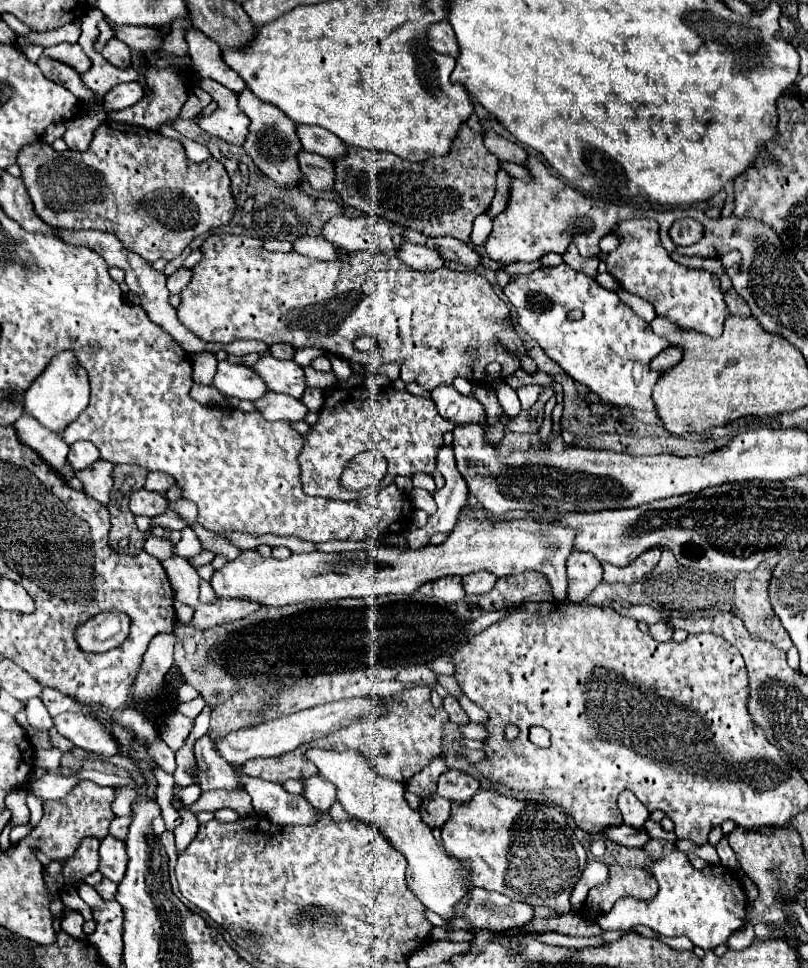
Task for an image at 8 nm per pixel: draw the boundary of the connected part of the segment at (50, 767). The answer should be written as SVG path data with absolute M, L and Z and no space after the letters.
M39 748L39 750L35 750L33 760L35 760L35 766L45 768L47 772L59 772L61 756L63 756L63 752L57 748L47 748L47 750Z

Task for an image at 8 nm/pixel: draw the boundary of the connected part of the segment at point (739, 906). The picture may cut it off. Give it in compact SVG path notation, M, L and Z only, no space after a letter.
M673 850L655 860L647 872L657 880L657 896L647 902L621 898L609 914L599 916L597 924L603 930L629 930L641 924L663 936L687 936L695 946L707 952L727 944L727 938L747 922L747 896L735 870L725 866L705 866L698 870L687 860L685 852Z

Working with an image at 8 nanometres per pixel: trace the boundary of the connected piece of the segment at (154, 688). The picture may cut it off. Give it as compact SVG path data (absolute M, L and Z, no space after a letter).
M159 634L151 640L141 672L135 678L135 696L141 700L149 700L149 696L157 694L163 688L163 676L173 664L173 646L175 646L175 634Z

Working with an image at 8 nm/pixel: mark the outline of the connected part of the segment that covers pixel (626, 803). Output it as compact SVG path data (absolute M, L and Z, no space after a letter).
M623 792L623 794L619 796L619 810L621 810L621 814L623 814L625 824L635 826L635 828L643 828L645 820L649 818L647 808L645 808L631 792Z

